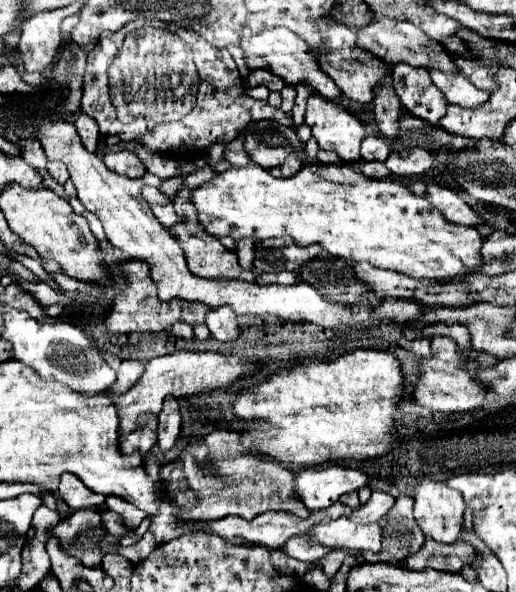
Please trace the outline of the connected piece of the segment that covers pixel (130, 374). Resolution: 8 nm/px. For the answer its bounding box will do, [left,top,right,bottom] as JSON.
[110,358,144,392]

